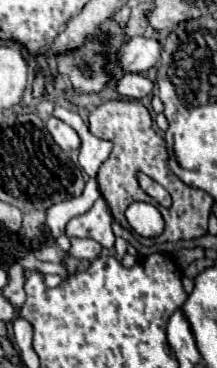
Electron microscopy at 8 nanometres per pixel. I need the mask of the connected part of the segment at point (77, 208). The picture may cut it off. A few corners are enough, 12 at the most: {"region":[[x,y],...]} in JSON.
{"region":[[96,178],[80,196],[48,206],[54,238],[64,236],[70,218],[88,212],[100,196]]}

